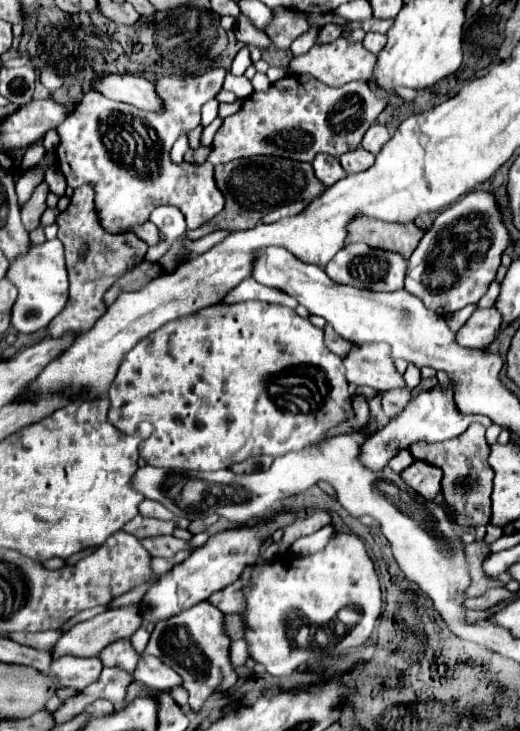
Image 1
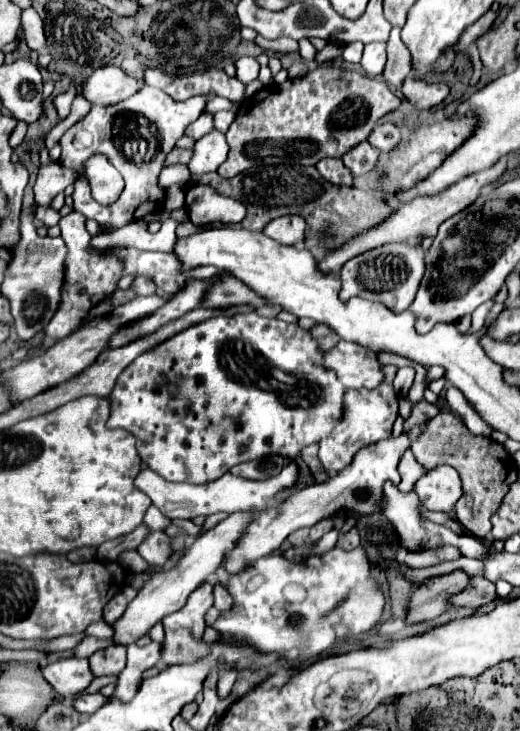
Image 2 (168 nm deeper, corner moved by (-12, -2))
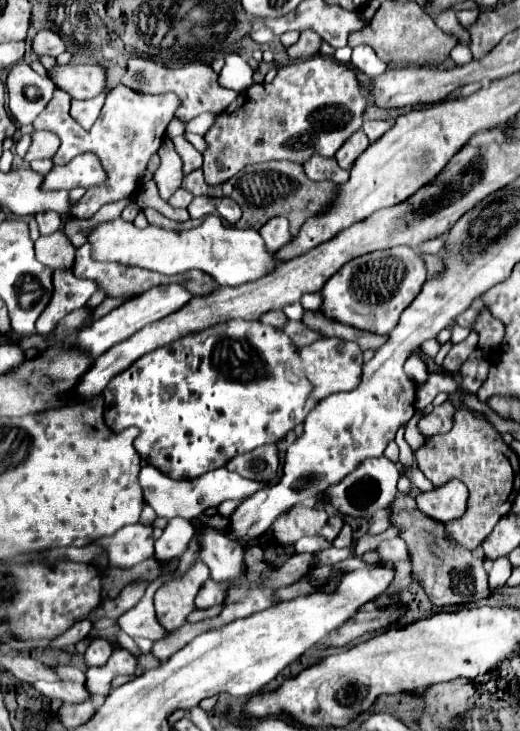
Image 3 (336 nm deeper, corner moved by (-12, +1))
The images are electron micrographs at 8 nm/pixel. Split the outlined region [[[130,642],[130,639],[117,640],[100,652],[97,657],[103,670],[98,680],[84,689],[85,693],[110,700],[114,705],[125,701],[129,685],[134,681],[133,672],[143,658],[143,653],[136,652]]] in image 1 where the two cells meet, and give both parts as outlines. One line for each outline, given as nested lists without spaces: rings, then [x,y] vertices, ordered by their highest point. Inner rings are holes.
[[[130,639],[117,640],[104,648],[97,656],[103,667],[117,667],[133,674],[143,653],[136,652],[130,642]]]
[[[103,667],[98,680],[84,689],[88,695],[96,699],[110,700],[112,704],[125,701],[129,685],[134,681],[133,674],[117,667]]]

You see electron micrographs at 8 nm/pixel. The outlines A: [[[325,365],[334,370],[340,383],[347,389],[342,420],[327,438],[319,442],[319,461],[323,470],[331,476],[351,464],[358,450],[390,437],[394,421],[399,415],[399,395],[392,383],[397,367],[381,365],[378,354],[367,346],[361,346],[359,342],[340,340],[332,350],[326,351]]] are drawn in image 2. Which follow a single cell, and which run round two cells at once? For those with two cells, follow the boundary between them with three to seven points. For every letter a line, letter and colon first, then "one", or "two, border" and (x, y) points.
A: two, border (383, 366), (383, 379), (374, 388), (347, 389)

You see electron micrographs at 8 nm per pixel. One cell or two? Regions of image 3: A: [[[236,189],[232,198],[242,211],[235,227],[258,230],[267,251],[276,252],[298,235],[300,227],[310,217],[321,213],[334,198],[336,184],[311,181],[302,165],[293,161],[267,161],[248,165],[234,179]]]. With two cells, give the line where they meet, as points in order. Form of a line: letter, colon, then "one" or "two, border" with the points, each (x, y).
A: two, border (256, 229), (270, 218), (279, 216), (287, 221), (288, 230), (293, 235)

